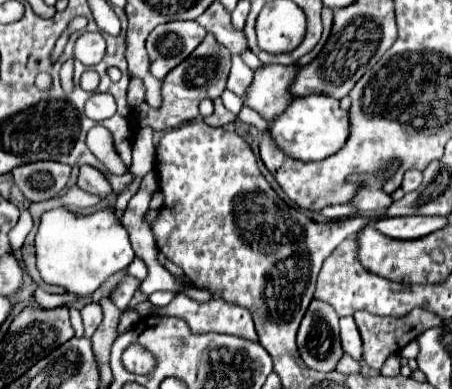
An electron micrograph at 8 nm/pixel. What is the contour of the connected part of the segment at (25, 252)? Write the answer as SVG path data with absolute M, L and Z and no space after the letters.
M38 215L34 217L34 227L30 231L30 235L26 237L24 241L24 247L22 247L22 263L24 263L24 271L32 277L32 281L42 287L44 291L48 293L62 293L60 287L54 287L54 285L46 285L40 275L38 275L38 269L36 269L36 253L34 253L34 235L36 235L36 229L38 229Z

